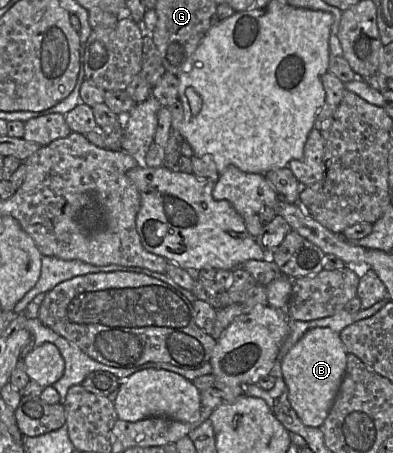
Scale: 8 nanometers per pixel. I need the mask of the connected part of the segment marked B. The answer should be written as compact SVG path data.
M313 328L282 359L288 399L303 424L320 428L324 423L345 375L347 354L340 334L330 328Z

